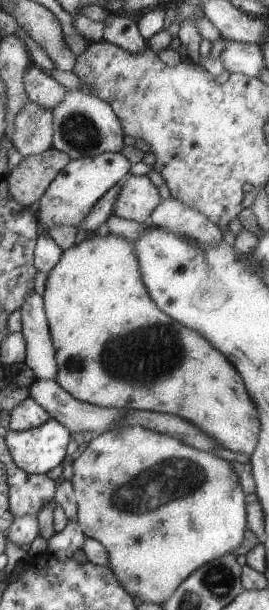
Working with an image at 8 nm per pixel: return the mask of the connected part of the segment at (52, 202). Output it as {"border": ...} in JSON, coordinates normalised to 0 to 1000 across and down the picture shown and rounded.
{"border":[[[390,249],[364,256],[309,256],[290,262],[260,261],[238,279],[212,287],[182,308],[145,328],[141,367],[152,377],[175,379],[201,370],[290,370],[312,364],[394,315],[472,289],[491,275],[483,262],[454,251]]]}

